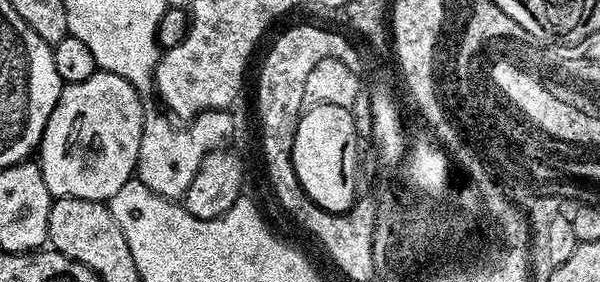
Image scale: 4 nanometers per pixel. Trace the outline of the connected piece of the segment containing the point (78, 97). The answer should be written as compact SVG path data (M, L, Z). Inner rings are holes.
M97 69L96 74L90 76L90 80L82 80L78 84L67 84L61 89L58 104L54 108L54 112L50 112L50 120L46 124L44 135L40 137L38 147L38 155L40 154L38 165L42 172L42 180L46 180L46 188L52 193L53 199L77 198L78 200L107 203L114 196L114 192L118 192L118 188L122 188L122 184L133 181L136 161L138 160L138 148L142 144L142 132L144 131L144 119L146 117L146 109L144 110L143 104L140 103L140 98L142 98L141 91L134 89L126 79L102 69Z

